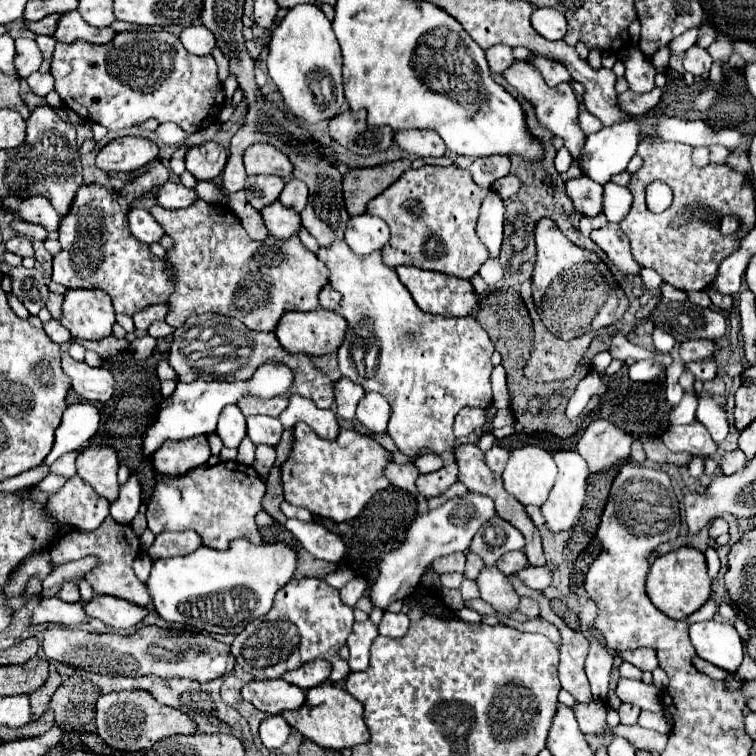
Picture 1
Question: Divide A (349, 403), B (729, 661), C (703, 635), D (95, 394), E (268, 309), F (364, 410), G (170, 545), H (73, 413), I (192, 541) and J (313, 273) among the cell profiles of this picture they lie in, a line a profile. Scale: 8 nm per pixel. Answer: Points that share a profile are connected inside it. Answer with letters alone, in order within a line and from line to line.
A
B C
D
E J
F
G I
H

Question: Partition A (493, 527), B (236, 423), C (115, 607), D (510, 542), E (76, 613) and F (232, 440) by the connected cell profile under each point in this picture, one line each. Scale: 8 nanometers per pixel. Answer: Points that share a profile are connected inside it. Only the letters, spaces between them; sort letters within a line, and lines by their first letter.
A D
B F
C
E

